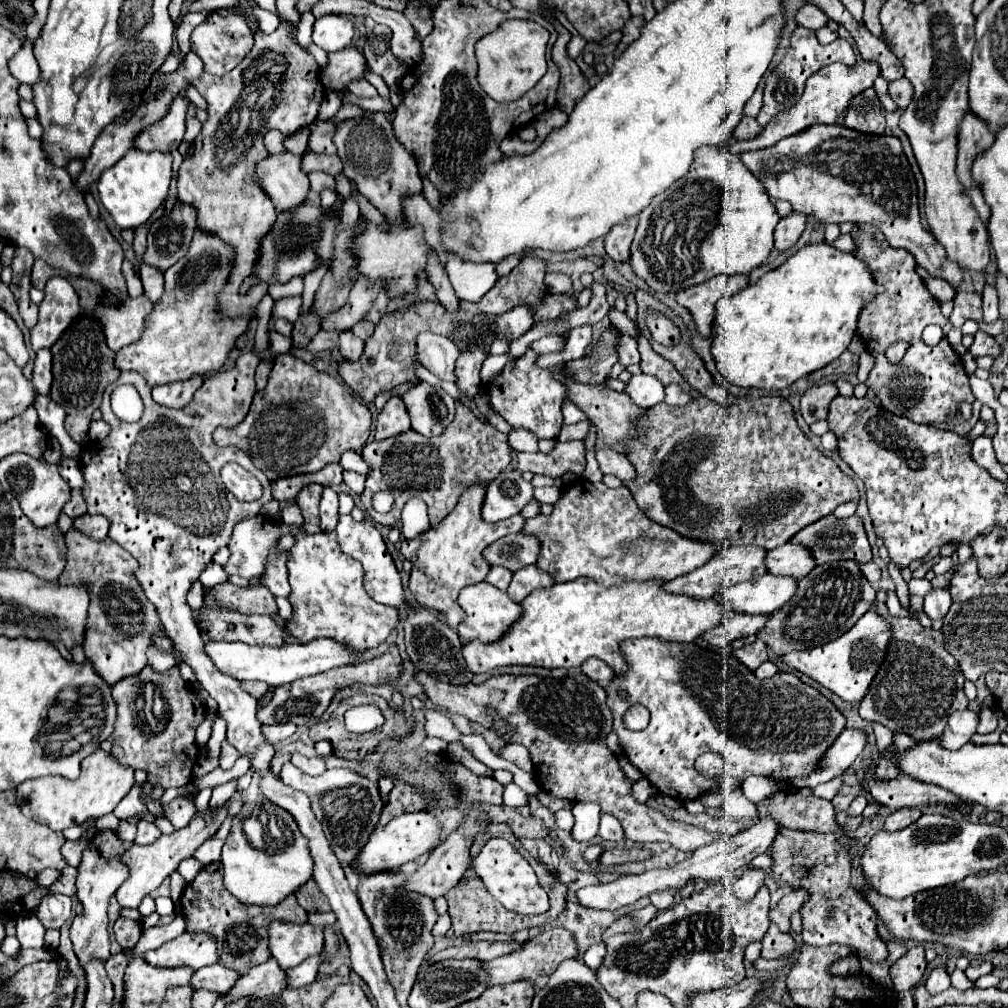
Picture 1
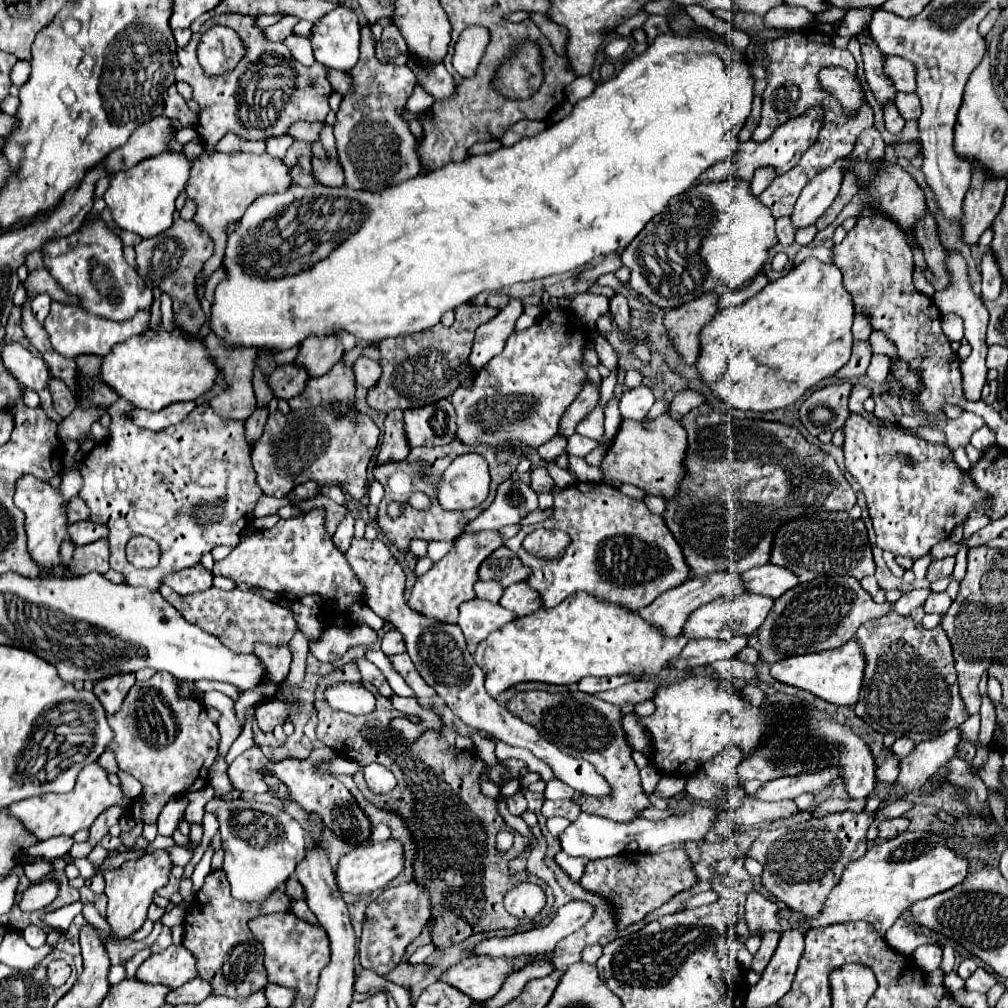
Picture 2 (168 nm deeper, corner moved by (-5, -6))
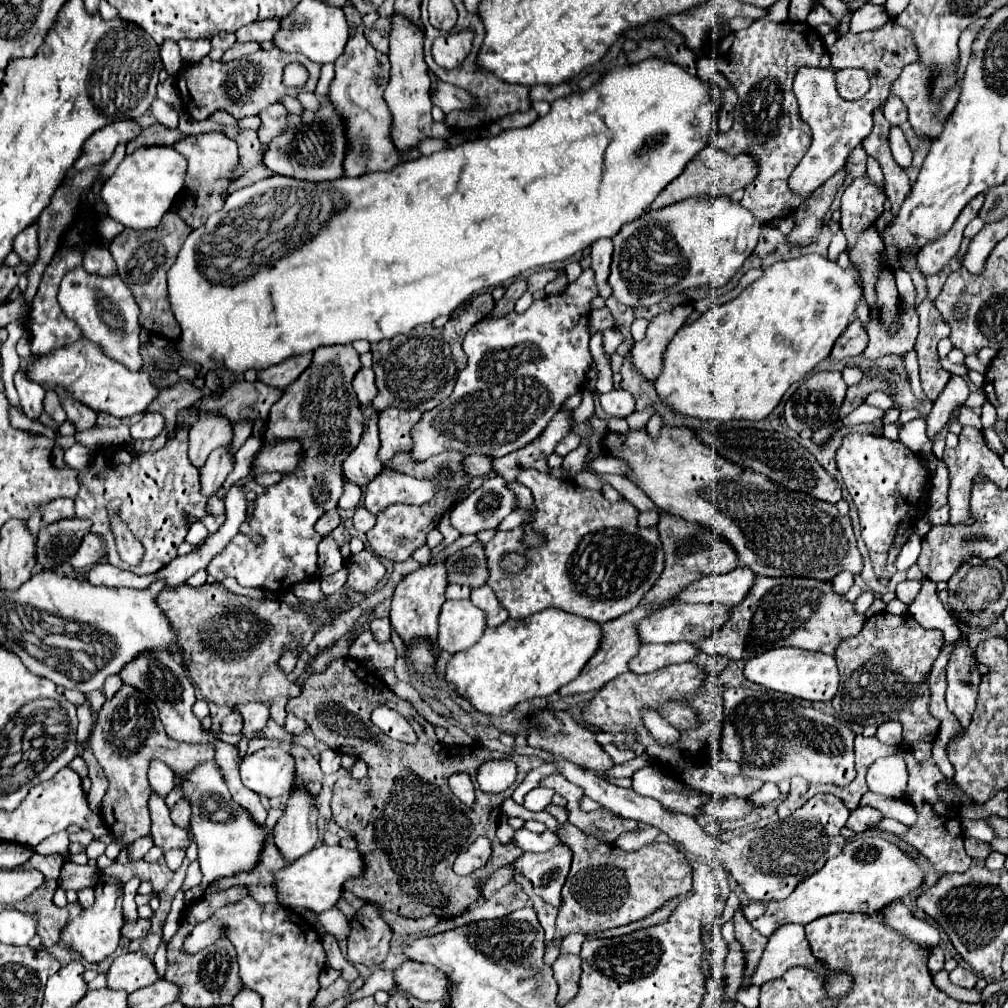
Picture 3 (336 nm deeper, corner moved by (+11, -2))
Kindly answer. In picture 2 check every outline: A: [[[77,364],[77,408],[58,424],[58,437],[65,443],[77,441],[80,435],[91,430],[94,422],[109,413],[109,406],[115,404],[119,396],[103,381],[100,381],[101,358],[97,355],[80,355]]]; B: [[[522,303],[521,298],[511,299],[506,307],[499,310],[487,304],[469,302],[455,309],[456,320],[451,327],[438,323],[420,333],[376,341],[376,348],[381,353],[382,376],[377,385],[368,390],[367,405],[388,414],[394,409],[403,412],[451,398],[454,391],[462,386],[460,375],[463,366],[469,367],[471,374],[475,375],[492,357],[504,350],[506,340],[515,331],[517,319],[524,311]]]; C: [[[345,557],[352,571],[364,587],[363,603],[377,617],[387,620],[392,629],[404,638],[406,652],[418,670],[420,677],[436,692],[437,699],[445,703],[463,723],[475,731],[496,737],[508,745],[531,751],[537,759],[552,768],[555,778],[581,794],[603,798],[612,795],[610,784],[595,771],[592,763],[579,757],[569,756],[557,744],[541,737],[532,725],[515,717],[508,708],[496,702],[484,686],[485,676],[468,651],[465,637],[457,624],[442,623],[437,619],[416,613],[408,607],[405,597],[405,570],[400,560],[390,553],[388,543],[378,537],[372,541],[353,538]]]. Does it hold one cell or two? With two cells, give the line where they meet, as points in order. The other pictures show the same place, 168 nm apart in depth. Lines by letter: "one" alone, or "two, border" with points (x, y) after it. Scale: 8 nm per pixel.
A: two, border (77, 408), (97, 406), (108, 408)
B: two, border (499, 310), (474, 332), (468, 361), (475, 368), (476, 372)
C: one

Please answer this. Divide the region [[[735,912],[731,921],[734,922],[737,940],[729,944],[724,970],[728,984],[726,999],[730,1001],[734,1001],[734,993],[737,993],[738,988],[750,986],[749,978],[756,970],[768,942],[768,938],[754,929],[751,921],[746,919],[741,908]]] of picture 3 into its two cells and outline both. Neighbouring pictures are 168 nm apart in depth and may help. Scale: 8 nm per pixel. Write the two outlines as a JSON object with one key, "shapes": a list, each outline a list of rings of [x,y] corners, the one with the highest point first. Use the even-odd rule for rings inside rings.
{"shapes":[[[[741,908],[736,909],[735,912],[731,921],[734,922],[736,939],[743,945],[747,960],[743,984],[743,987],[745,987],[750,986],[749,978],[760,962],[760,956],[764,952],[764,946],[768,942],[768,938],[754,929],[751,921],[746,919]]],[[[739,941],[729,944],[728,956],[726,956],[726,965],[724,975],[726,976],[726,999],[734,1001],[734,993],[737,993],[738,988],[743,987],[746,973],[746,953],[743,945]]]]}

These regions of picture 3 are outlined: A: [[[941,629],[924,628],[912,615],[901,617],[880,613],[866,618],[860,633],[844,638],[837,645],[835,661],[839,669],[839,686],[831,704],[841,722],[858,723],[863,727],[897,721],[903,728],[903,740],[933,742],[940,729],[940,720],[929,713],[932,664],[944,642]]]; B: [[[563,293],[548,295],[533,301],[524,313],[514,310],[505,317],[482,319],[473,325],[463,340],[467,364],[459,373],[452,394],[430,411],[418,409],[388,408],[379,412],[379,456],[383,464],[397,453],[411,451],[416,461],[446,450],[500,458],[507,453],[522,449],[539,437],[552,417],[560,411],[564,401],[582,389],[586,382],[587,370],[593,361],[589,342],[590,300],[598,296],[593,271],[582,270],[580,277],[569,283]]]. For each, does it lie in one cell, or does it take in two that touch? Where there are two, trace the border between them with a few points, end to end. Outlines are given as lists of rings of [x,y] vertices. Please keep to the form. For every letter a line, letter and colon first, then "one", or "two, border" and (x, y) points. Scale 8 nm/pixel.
A: one
B: two, border (423, 412), (411, 432), (413, 441), (411, 450)

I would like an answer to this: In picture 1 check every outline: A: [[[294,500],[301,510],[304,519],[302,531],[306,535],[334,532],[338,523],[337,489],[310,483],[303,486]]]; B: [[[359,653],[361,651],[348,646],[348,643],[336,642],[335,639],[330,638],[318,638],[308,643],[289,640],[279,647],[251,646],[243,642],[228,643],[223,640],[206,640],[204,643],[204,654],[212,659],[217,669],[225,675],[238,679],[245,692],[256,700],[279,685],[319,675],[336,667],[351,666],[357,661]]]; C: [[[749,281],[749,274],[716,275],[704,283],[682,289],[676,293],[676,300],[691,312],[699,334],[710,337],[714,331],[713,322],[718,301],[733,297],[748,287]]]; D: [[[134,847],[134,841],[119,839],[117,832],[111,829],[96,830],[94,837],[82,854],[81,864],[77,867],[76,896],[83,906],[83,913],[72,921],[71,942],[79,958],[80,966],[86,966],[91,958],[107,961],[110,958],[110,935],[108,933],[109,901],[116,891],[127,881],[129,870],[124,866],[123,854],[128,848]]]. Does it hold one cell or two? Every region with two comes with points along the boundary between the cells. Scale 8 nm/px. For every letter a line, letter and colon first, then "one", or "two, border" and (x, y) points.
A: two, border (324, 488), (318, 503), (319, 527), (322, 531)
B: two, border (240, 682), (249, 679), (262, 680), (271, 688)
C: one
D: one

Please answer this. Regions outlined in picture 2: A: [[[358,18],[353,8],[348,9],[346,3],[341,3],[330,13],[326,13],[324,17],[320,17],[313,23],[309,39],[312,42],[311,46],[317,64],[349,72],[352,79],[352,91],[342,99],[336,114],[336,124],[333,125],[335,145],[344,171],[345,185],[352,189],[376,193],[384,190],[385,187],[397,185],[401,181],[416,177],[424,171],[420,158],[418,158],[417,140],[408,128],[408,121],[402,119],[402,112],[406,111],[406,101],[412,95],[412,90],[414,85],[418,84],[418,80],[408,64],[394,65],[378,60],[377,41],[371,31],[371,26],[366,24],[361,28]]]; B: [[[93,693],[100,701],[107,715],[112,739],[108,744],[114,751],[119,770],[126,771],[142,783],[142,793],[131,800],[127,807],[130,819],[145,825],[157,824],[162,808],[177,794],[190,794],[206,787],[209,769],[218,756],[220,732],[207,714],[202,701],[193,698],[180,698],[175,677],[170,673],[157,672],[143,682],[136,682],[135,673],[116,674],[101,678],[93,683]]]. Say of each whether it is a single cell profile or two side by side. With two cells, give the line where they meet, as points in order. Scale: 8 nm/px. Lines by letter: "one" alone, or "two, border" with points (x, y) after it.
A: two, border (360, 27), (358, 57), (349, 69), (349, 72)
B: two, border (136, 682), (125, 695), (120, 708), (114, 714), (107, 716)

